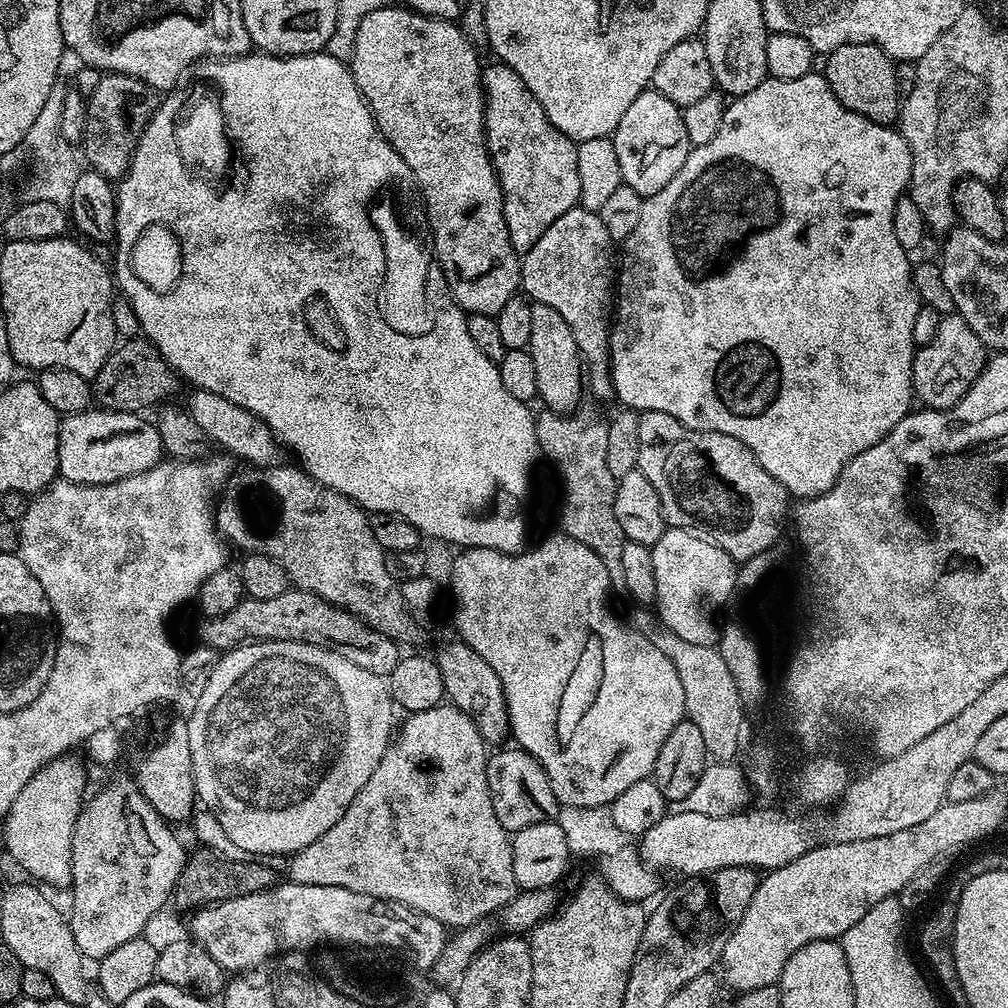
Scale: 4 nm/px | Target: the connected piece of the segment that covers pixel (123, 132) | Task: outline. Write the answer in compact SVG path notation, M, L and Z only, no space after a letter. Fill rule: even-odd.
M109 72L101 75L98 86L94 86L94 90L87 97L87 105L87 124L82 141L82 149L84 148L88 160L87 167L93 172L102 174L108 180L119 181L130 166L137 142L145 135L152 115L156 113L158 107L157 89L143 84L141 80L133 76L127 76L121 72Z

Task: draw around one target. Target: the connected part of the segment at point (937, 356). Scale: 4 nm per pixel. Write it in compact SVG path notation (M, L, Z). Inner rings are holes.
M959 314L941 315L938 330L928 344L917 347L912 360L912 391L925 409L953 408L970 390L970 386L982 374L986 363L986 346L970 330L970 322Z

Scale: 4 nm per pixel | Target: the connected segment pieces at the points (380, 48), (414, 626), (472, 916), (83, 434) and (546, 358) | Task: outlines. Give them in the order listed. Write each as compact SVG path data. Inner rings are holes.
M393 6L374 10L362 18L362 26L358 26L358 34L354 42L354 54L350 61L352 76L356 80L356 85L364 100L368 104L368 109L372 111L372 117L380 127L382 133L388 141L398 150L398 154L410 166L412 176L415 179L416 187L420 189L420 194L424 198L424 207L428 214L428 228L430 229L430 243L434 249L436 261L444 271L444 277L448 283L447 291L451 299L464 309L468 314L486 314L494 316L506 306L517 295L520 288L520 262L521 253L516 251L515 246L510 242L510 230L506 228L506 218L504 217L504 195L500 189L500 180L496 176L496 171L492 165L492 159L488 153L488 139L484 136L484 85L482 83L482 63L476 57L477 45L473 43L467 32L459 23L450 20L439 20L433 16L423 16L413 12L407 6Z
M277 466L275 468L253 467L251 470L248 470L248 471L252 471L252 472L244 472L241 474L240 477L238 477L239 475L237 475L235 478L229 479L227 481L226 493L228 492L228 497L225 498L225 500L222 504L223 510L226 511L226 513L224 513L222 516L222 528L232 538L233 541L231 540L231 543L233 545L235 545L234 543L236 543L238 547L245 548L243 550L245 553L263 554L263 555L270 557L271 560L277 560L279 562L279 564L281 564L281 566L283 566L283 568L286 570L288 579L289 579L289 581L291 581L291 583L293 585L299 586L301 589L303 589L303 591L313 592L313 594L316 595L318 598L322 598L323 600L325 600L326 602L330 602L331 604L336 604L337 606L339 606L339 608L345 608L347 610L347 612L351 612L352 615L359 616L360 619L363 620L365 624L370 625L370 627L373 628L374 630L378 630L382 634L386 634L386 638L390 638L391 640L394 640L394 641L399 641L399 643L404 646L407 646L407 644L418 643L419 640L422 639L424 636L423 630L420 629L420 628L423 628L421 621L417 620L416 617L413 616L412 613L408 611L408 609L406 607L406 601L404 599L404 594L403 594L401 585L398 583L397 580L394 579L394 577L392 577L392 575L390 574L390 570L386 570L386 566L384 565L384 557L385 557L386 553L385 553L384 549L382 549L378 546L378 538L374 538L374 530L372 529L372 525L370 523L369 513L367 511L365 511L365 509L361 508L360 505L356 503L356 501L349 500L348 497L343 496L342 494L338 494L336 491L334 491L333 488L326 488L326 487L324 487L324 485L316 483L315 480L313 480L309 477L308 473L305 472L303 468L301 468L299 466L293 466L293 468L284 468L284 467L285 466Z
M441 702L430 710L411 713L407 719L405 724L403 721L399 725L387 754L374 770L370 782L366 782L366 786L362 786L362 790L358 790L358 794L354 798L354 802L350 802L346 814L342 814L342 818L338 818L338 822L334 822L334 826L330 826L330 830L326 830L326 834L322 834L322 838L310 842L310 846L295 853L287 861L287 864L289 863L287 879L293 884L338 886L346 890L354 890L354 894L372 896L376 900L395 900L397 904L404 904L416 912L430 914L430 918L438 918L438 922L442 922L449 929L468 928L480 920L488 920L491 917L491 912L492 915L499 913L500 909L505 908L518 895L512 836L502 826L502 822L498 818L492 801L492 786L488 782L490 748L476 721L451 702Z
M99 406L87 412L65 415L60 421L60 442L58 444L59 475L75 484L109 484L134 474L142 474L161 463L165 455L164 443L155 423L143 420L143 415L135 412L110 412Z
M533 303L532 317L534 326L526 351L534 358L534 370L538 373L539 399L544 399L548 403L545 405L551 411L567 414L581 403L582 357L574 342L574 334L570 334L570 326L566 326L562 314L558 314L558 310L553 310L550 306Z

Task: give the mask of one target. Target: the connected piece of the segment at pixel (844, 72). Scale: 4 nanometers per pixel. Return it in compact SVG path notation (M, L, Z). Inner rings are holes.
M843 44L827 53L822 74L842 106L879 124L891 125L900 115L902 97L895 80L896 65L877 44Z

